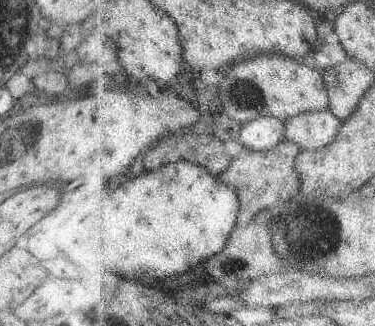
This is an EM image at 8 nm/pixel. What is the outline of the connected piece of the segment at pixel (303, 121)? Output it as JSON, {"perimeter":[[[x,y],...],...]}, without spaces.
{"perimeter":[[[330,108],[303,113],[286,123],[286,135],[305,150],[321,151],[337,140],[344,123]]]}

